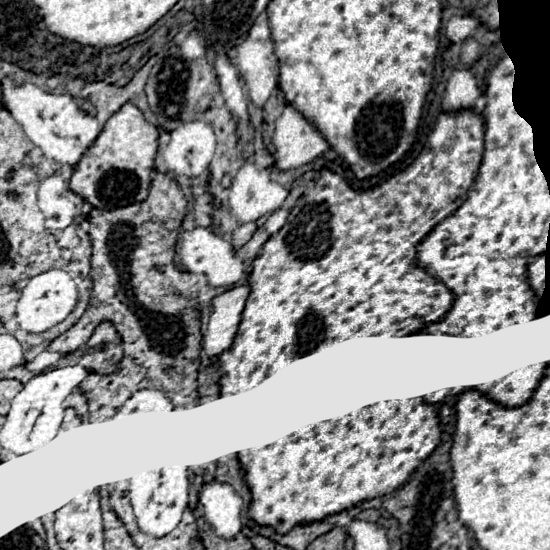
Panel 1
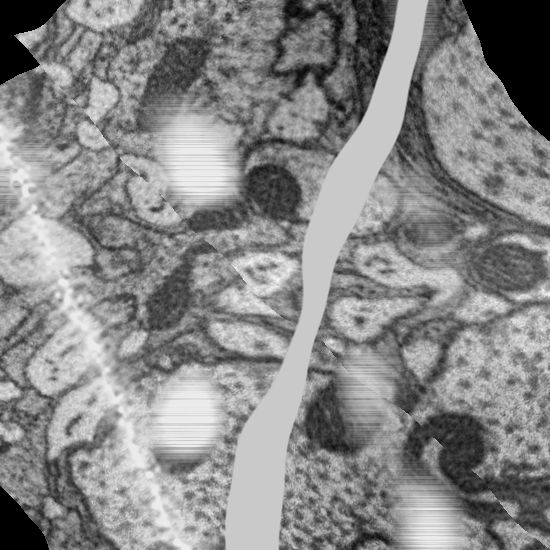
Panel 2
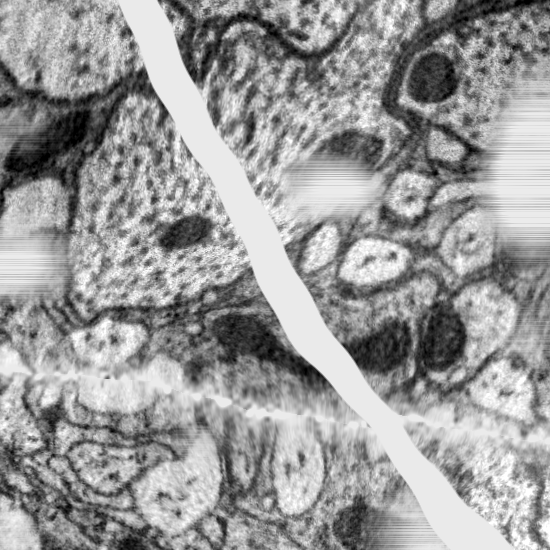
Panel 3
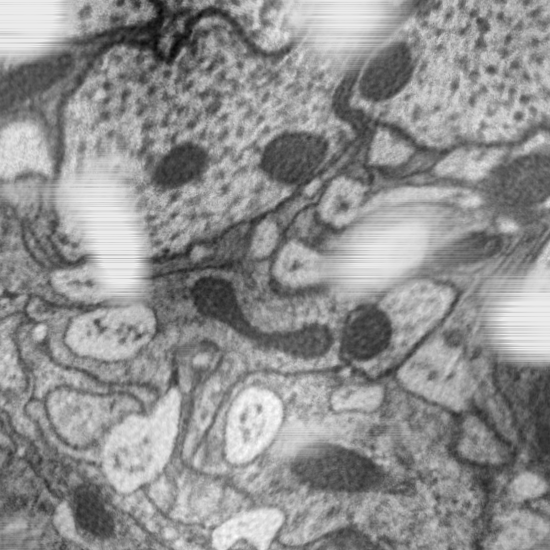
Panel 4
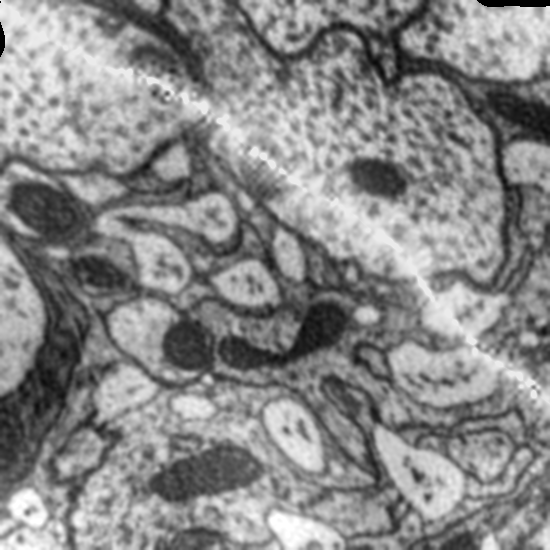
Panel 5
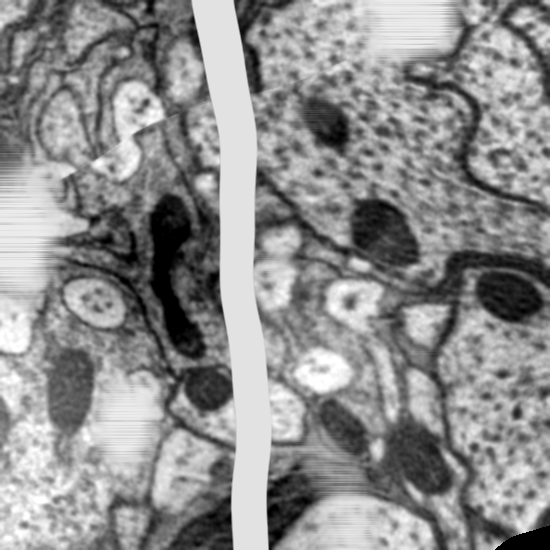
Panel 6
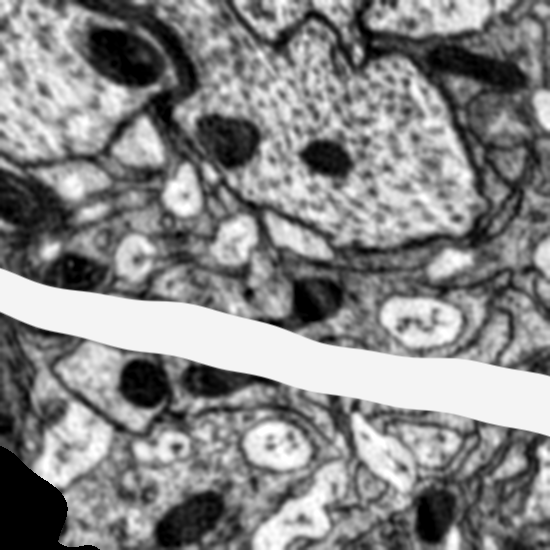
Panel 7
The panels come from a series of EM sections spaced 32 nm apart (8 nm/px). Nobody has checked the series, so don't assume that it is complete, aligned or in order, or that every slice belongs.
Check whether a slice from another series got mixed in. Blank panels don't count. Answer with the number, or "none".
none

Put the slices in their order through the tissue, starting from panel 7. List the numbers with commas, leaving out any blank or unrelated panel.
7, 1, 6, 4, 3, 5, 2

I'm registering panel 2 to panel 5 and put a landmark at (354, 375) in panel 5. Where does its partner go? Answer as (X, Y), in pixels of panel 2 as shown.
(123, 287)

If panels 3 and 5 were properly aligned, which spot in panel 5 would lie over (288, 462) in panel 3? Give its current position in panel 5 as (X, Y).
(301, 425)

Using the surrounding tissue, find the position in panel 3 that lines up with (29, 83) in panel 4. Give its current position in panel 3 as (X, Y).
(52, 145)

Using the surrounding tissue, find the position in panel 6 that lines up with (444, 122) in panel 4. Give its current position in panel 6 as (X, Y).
(464, 369)

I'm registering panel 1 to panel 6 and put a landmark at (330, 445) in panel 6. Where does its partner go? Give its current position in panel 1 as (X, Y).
(150, 80)

